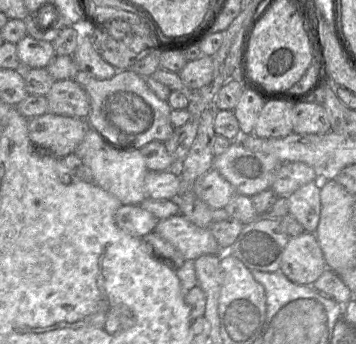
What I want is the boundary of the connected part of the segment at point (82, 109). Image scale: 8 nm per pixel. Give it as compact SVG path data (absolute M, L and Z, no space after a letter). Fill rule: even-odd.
M74 79L55 80L45 96L50 113L81 119L90 113L89 96Z

